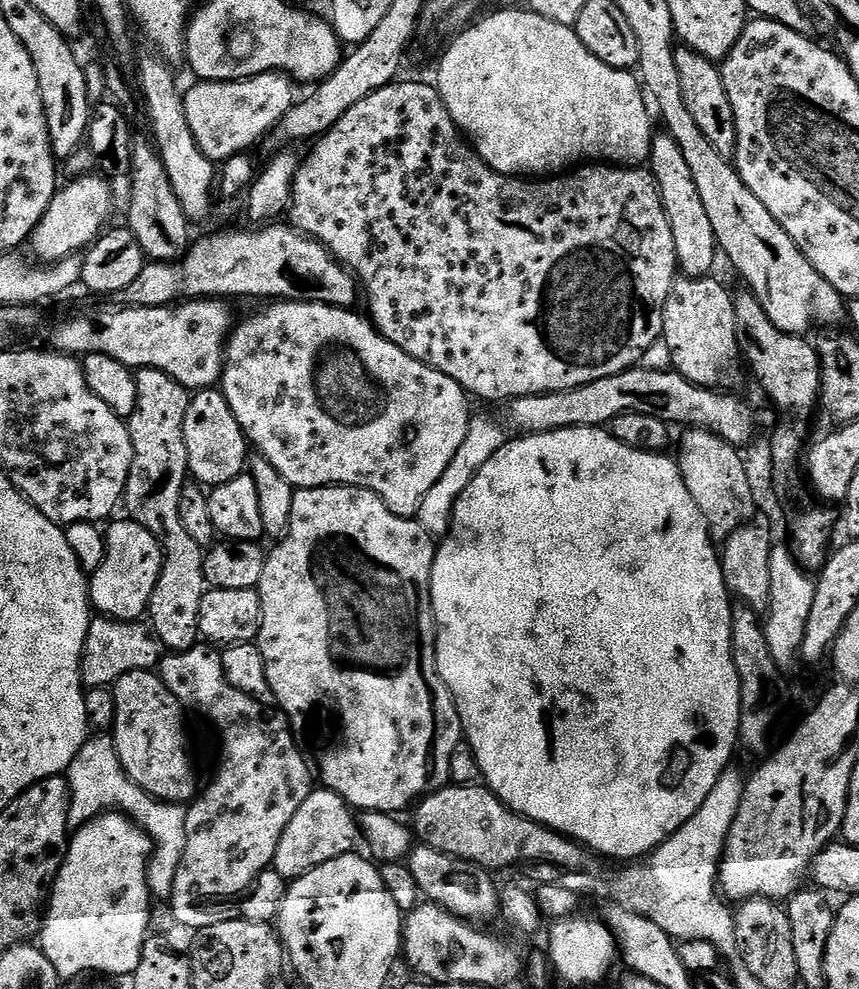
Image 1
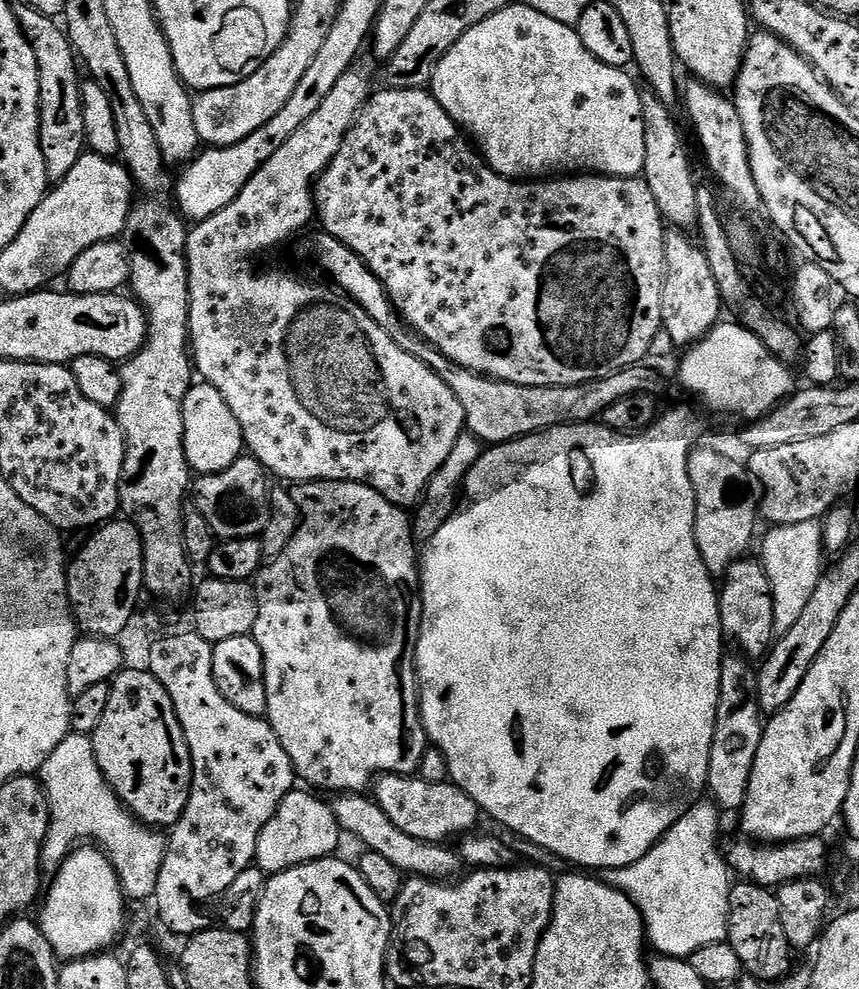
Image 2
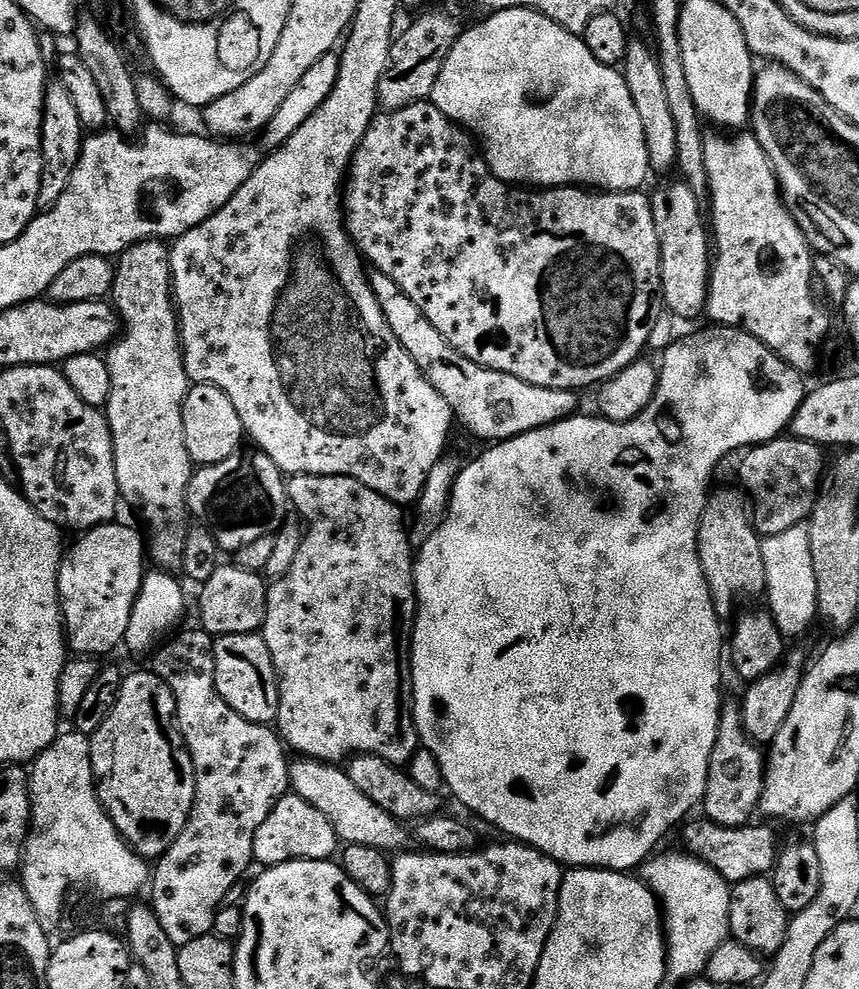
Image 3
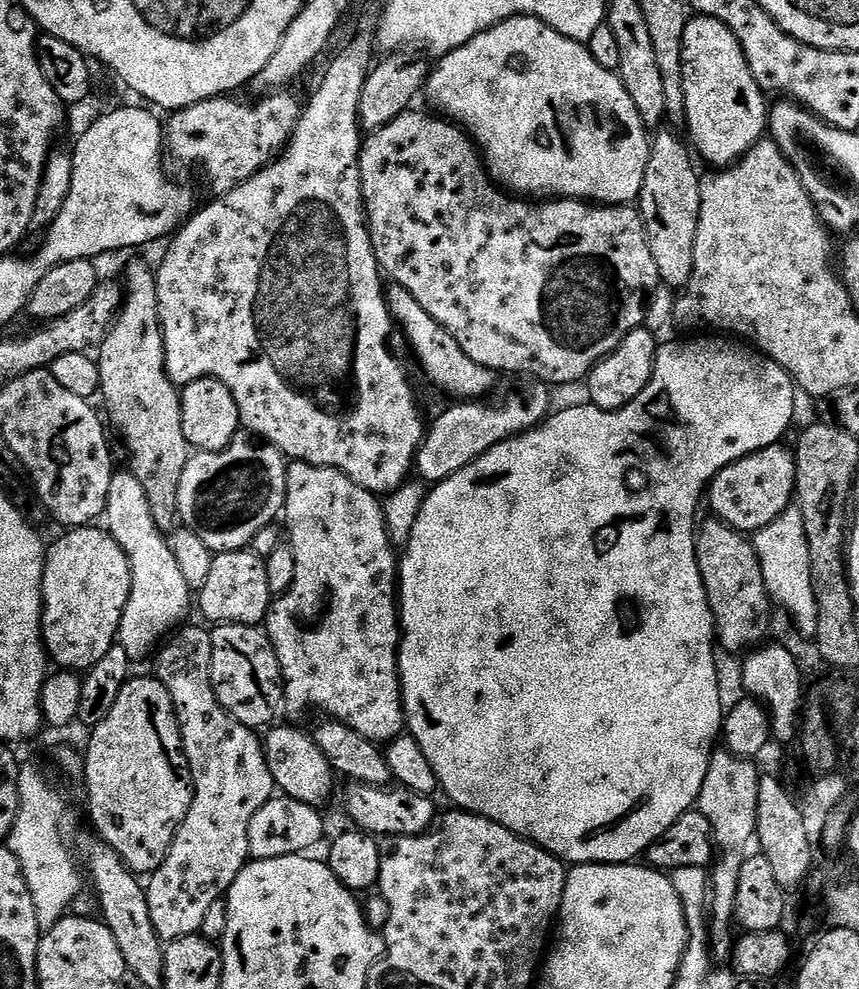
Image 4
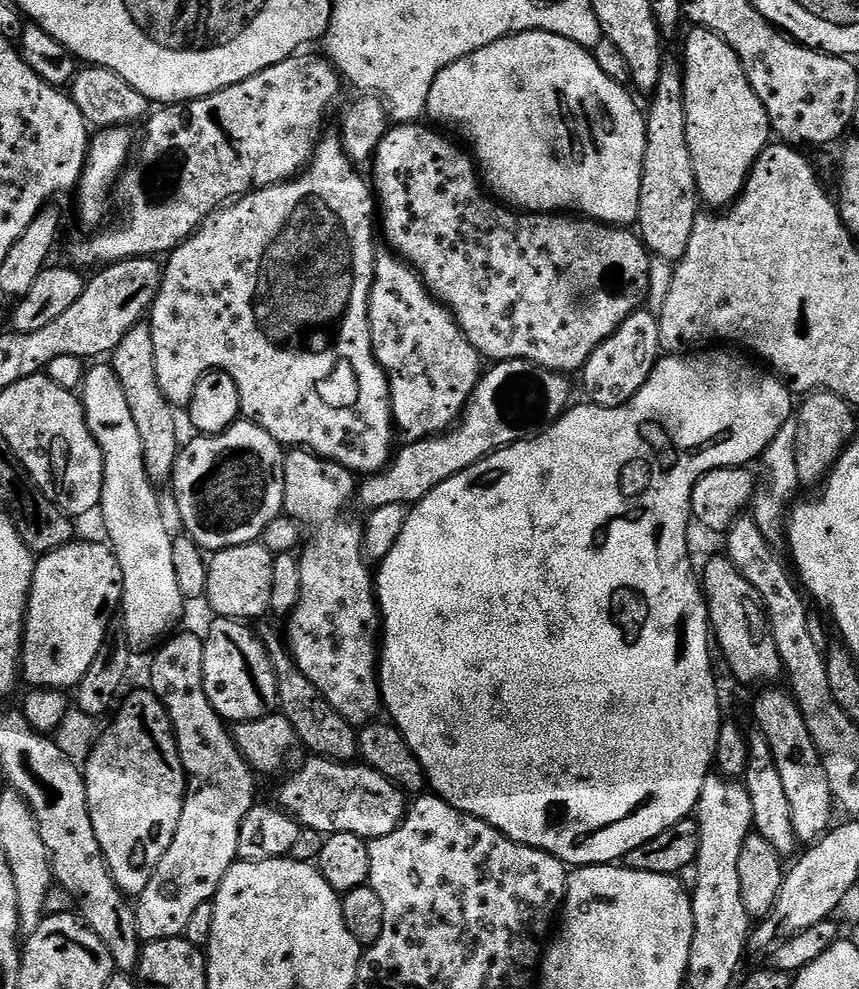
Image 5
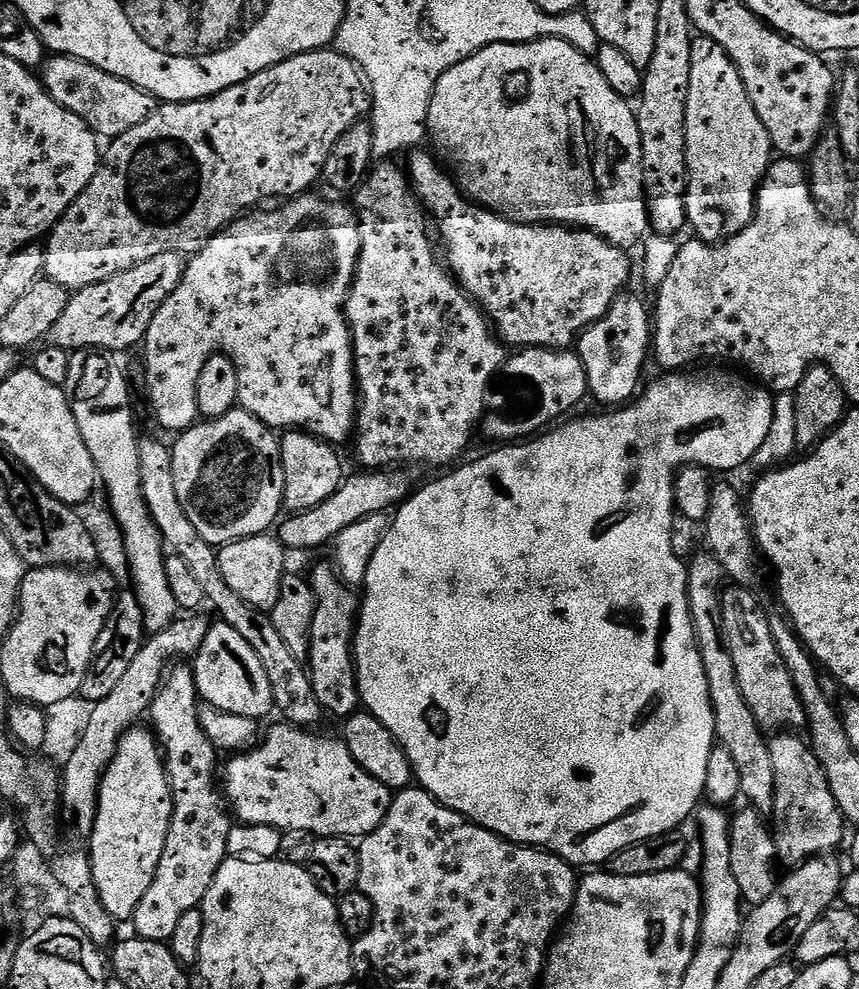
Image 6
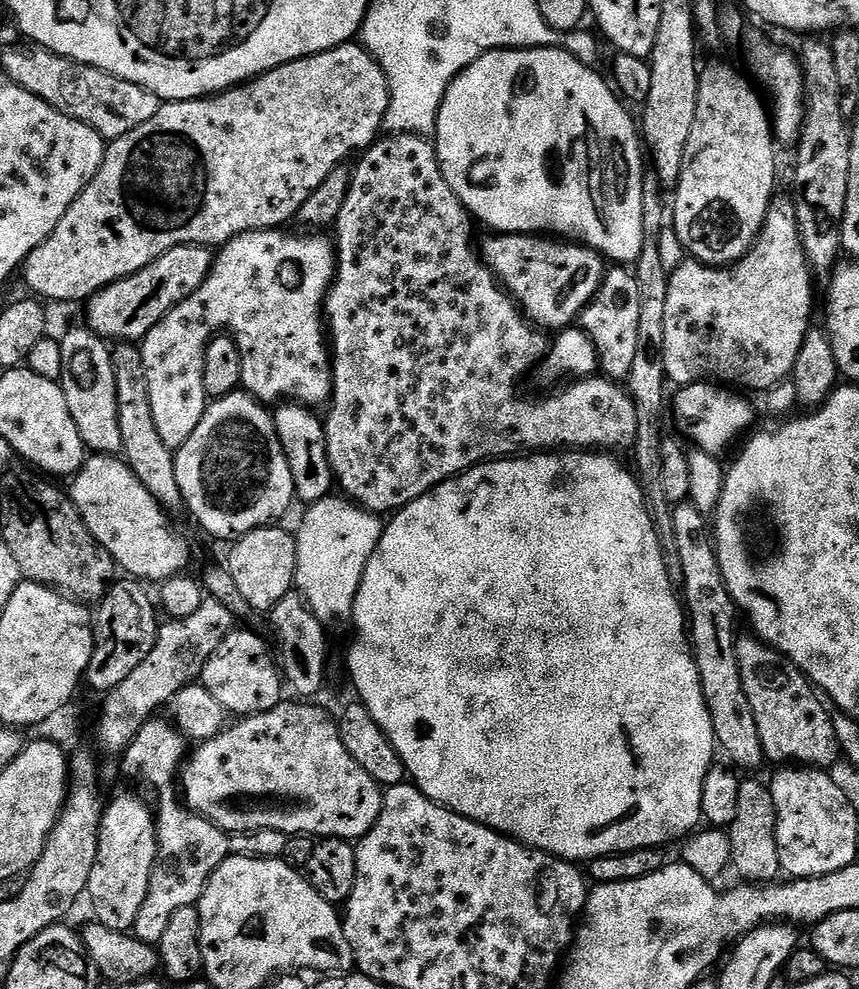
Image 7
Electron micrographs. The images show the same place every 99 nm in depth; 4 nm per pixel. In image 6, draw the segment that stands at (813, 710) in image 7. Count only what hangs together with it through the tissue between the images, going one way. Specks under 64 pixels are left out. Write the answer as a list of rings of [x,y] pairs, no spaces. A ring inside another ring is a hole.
[[[732,586],[722,598],[722,630],[726,650],[734,658],[734,674],[738,674],[738,686],[742,686],[742,698],[754,714],[761,728],[768,734],[780,734],[785,730],[800,730],[807,725],[807,714],[800,701],[786,663],[771,637],[769,617],[756,601],[757,593],[747,588]]]

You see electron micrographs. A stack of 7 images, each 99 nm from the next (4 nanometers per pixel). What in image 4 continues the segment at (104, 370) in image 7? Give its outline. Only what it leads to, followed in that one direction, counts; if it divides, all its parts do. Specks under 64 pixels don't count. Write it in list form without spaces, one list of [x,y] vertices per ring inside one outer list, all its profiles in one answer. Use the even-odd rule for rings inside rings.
[[[130,470],[123,471],[112,475],[104,522],[130,562],[130,598],[123,610],[117,639],[126,656],[138,664],[149,659],[163,639],[184,622],[190,610],[192,590],[186,586],[163,531],[154,522],[142,484]]]

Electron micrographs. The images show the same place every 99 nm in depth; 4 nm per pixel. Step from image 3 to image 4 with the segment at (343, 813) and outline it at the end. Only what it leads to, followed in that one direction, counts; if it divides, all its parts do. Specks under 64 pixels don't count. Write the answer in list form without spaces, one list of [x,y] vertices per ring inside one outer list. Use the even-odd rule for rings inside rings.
[[[296,728],[267,729],[263,737],[264,757],[270,766],[270,774],[274,778],[277,789],[283,795],[294,798],[298,802],[308,804],[314,809],[319,809],[332,796],[332,780],[334,773],[330,762],[326,762],[326,754],[318,750],[315,739]]]

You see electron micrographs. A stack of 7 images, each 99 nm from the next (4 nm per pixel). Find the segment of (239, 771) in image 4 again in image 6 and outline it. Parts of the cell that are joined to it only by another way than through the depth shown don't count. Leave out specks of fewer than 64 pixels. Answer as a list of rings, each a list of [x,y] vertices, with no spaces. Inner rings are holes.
[[[191,667],[175,668],[167,673],[150,709],[150,724],[162,745],[172,783],[172,825],[154,882],[150,882],[150,890],[138,902],[138,910],[130,921],[139,939],[161,942],[171,941],[181,931],[180,919],[203,905],[214,874],[218,874],[228,856],[228,839],[234,827],[218,783],[218,753],[200,725],[196,679]]]

